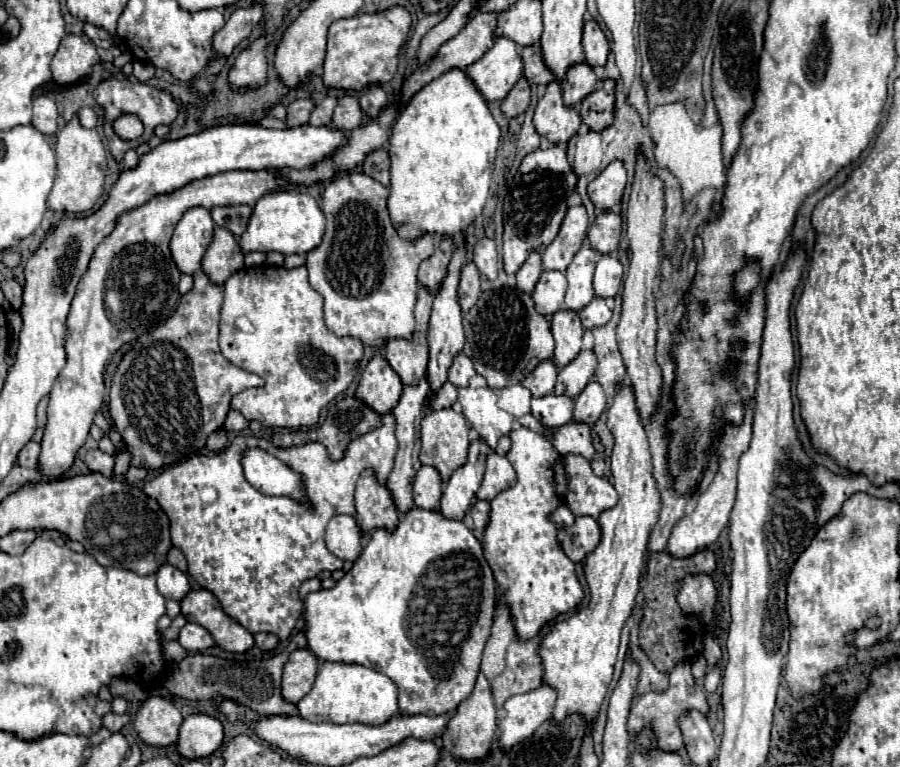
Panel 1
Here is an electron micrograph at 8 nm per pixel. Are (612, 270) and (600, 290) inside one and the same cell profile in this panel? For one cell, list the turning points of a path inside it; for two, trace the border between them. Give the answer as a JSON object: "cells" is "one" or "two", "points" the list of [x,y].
{"cells":"one","points":[[602,268]]}

